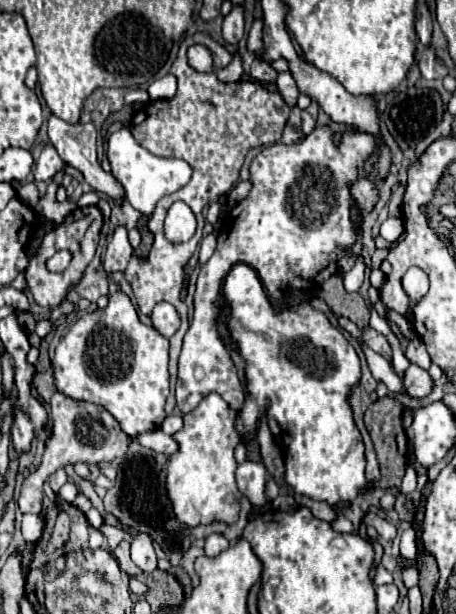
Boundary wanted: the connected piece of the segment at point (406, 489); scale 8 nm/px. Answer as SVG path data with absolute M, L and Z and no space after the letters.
M408 461L408 463L406 463L404 479L402 479L402 485L398 487L398 491L400 491L400 495L410 495L414 489L416 489L416 471L414 471L412 463Z

